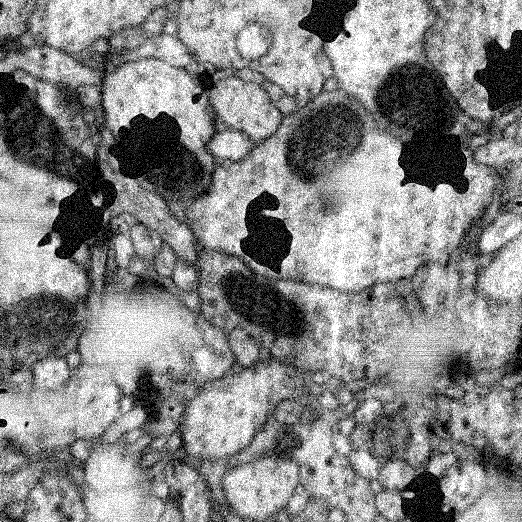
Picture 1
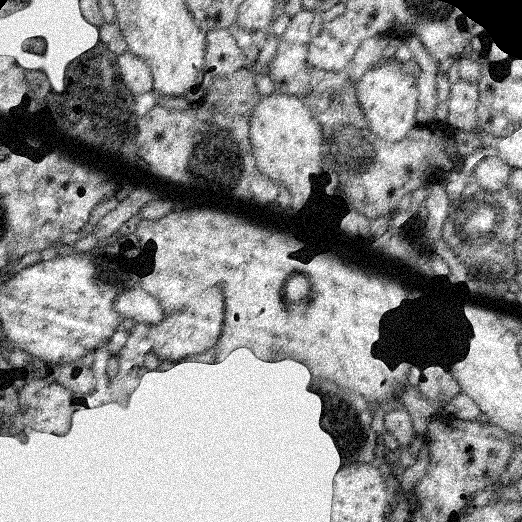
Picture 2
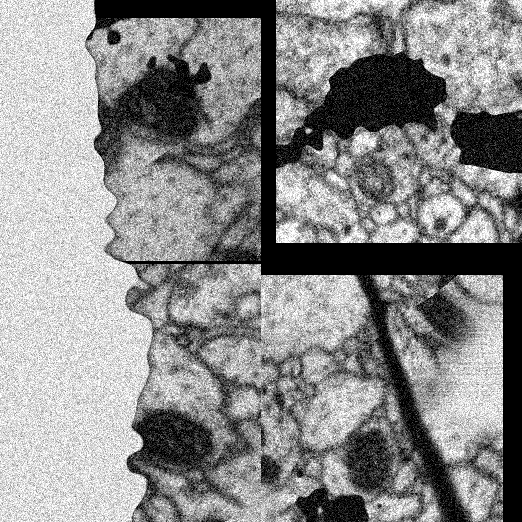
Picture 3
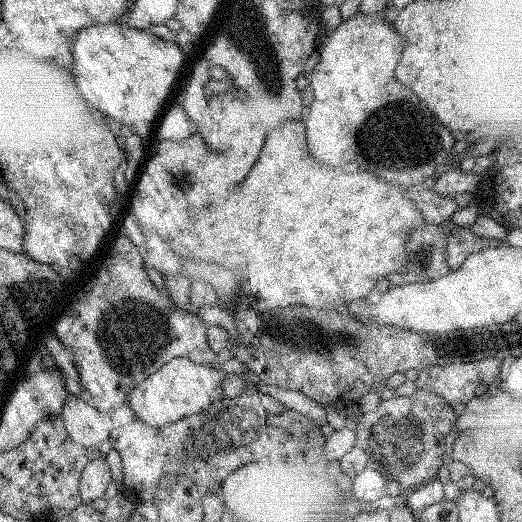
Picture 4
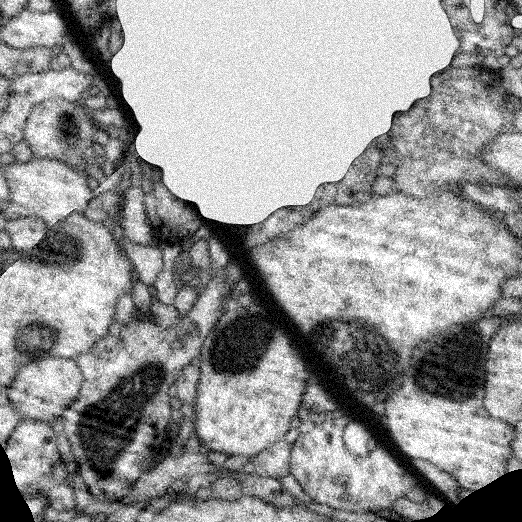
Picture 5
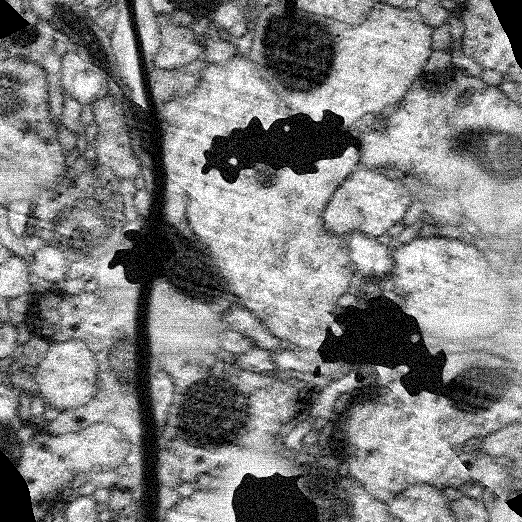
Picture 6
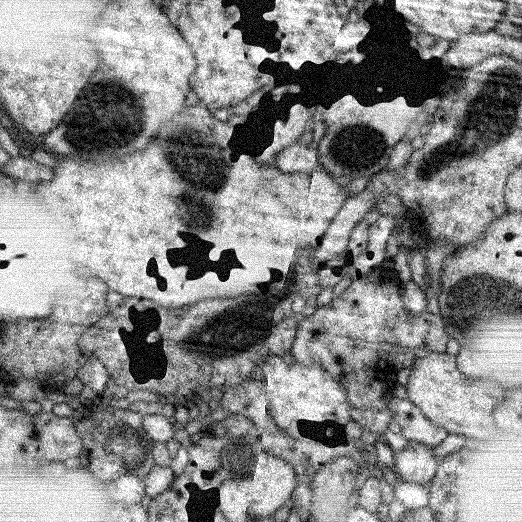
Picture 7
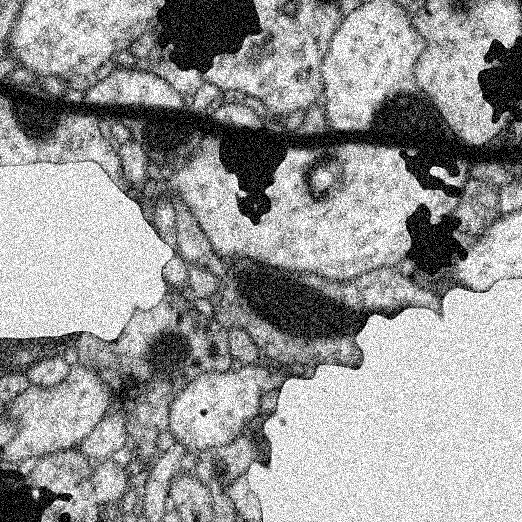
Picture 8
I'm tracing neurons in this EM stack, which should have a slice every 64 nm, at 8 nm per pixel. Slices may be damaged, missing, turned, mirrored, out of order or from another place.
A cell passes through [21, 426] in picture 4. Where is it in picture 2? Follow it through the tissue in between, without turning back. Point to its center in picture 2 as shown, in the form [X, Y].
[157, 26]

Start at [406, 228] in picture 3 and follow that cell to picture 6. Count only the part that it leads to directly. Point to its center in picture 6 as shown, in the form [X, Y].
[9, 281]

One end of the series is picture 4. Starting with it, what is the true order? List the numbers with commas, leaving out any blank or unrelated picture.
4, 6, 2, 8, 7, 1, 5, 3

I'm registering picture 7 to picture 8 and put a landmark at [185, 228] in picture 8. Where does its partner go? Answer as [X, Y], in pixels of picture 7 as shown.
[341, 234]

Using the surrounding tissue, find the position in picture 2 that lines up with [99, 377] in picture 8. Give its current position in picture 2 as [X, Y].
[179, 103]

